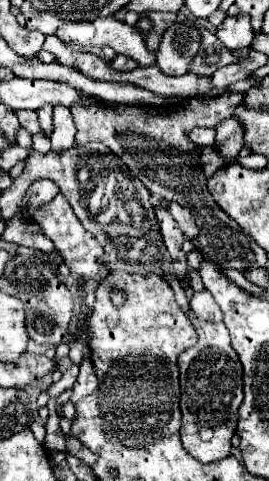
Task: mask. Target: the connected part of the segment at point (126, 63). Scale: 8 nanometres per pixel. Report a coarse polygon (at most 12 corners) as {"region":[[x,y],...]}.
{"region":[[117,55],[110,64],[116,70],[134,70],[138,62]]}

